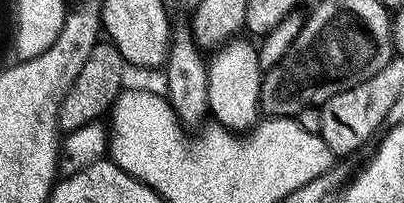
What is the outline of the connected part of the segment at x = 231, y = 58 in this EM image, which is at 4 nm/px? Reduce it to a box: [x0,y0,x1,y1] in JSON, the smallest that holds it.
[207,38,263,134]

